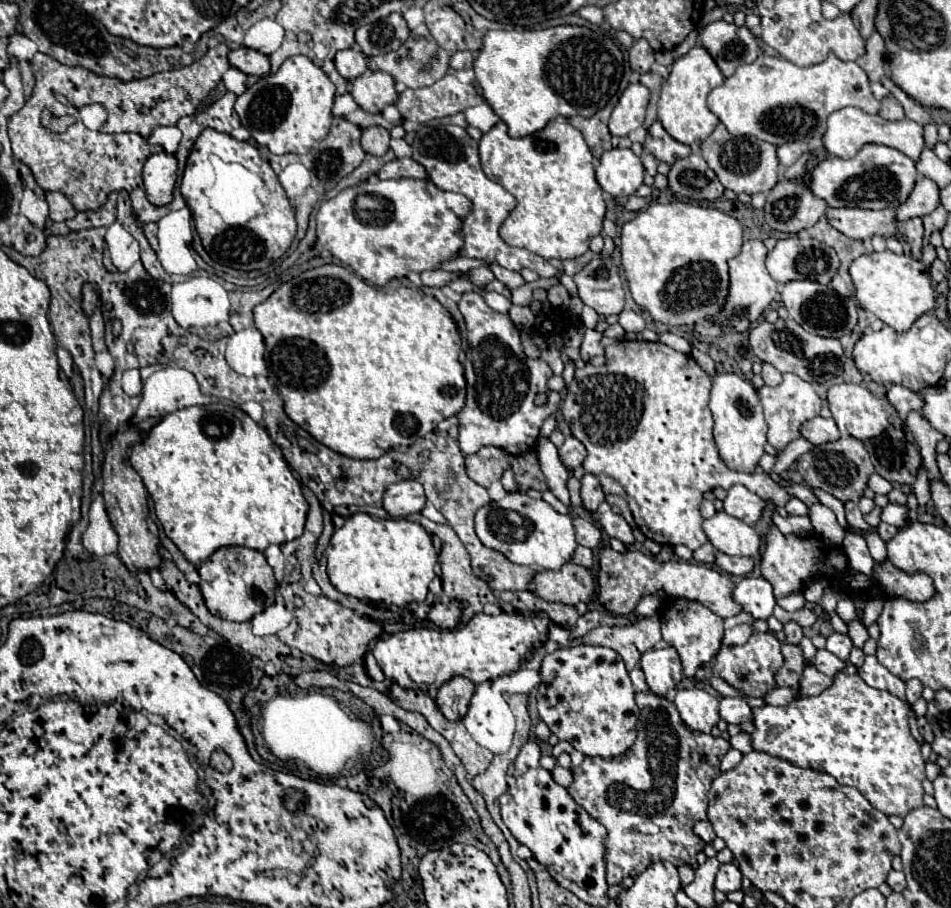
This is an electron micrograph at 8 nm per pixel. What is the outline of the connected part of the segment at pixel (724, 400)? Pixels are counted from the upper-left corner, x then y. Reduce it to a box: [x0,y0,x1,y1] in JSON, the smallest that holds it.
[710,374,766,472]

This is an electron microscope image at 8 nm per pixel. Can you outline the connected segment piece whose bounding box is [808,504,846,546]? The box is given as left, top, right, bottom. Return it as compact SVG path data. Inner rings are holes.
M812 504L808 508L808 518L810 518L810 522L812 522L818 536L826 536L826 540L830 540L836 546L842 544L846 528L842 528L838 524L836 514L830 508L826 508L822 504Z

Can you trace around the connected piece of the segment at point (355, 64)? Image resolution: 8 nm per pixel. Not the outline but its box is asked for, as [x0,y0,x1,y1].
[334,50,366,80]

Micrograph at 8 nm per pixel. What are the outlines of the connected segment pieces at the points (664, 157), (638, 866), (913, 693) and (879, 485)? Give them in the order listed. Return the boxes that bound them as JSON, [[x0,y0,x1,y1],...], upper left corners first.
[[642,120,690,164],[568,692,730,886],[906,680,922,704],[868,474,892,494]]

